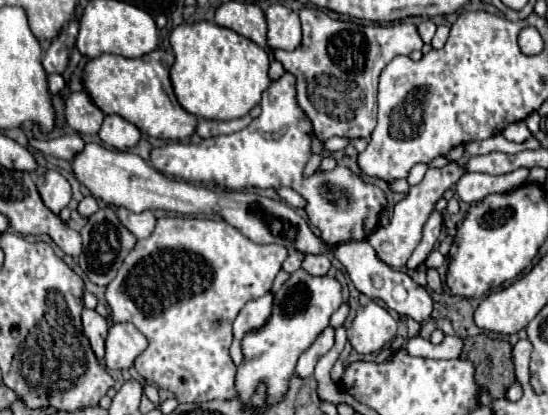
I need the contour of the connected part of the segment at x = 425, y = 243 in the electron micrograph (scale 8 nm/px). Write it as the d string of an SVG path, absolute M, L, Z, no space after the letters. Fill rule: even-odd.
M435 210L435 212L429 216L429 220L425 222L425 226L423 226L423 238L421 238L419 246L415 248L415 252L411 254L411 258L409 258L409 262L407 262L407 268L415 270L419 264L425 262L425 258L429 256L429 252L433 250L439 234L441 234L441 226L443 226L443 214Z

